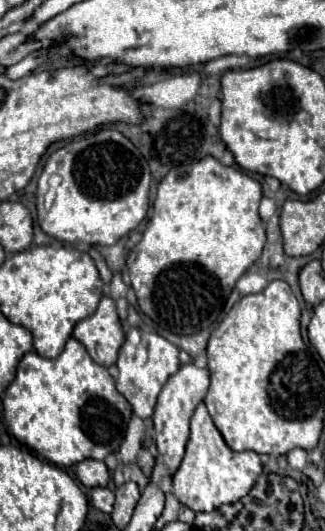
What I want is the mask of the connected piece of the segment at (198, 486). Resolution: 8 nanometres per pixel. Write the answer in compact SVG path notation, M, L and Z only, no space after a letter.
M201 402L191 418L191 434L185 448L185 456L173 474L173 494L181 504L193 512L211 512L213 508L243 498L255 480L261 476L263 466L257 452L235 452L231 450L221 432L215 428L205 404Z

